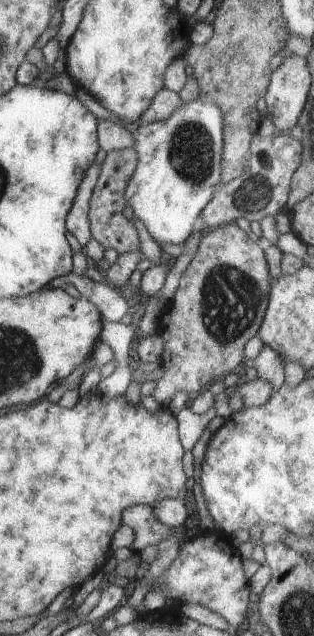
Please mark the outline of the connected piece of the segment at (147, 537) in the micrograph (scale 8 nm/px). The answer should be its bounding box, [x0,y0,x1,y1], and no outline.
[122,504,186,553]

